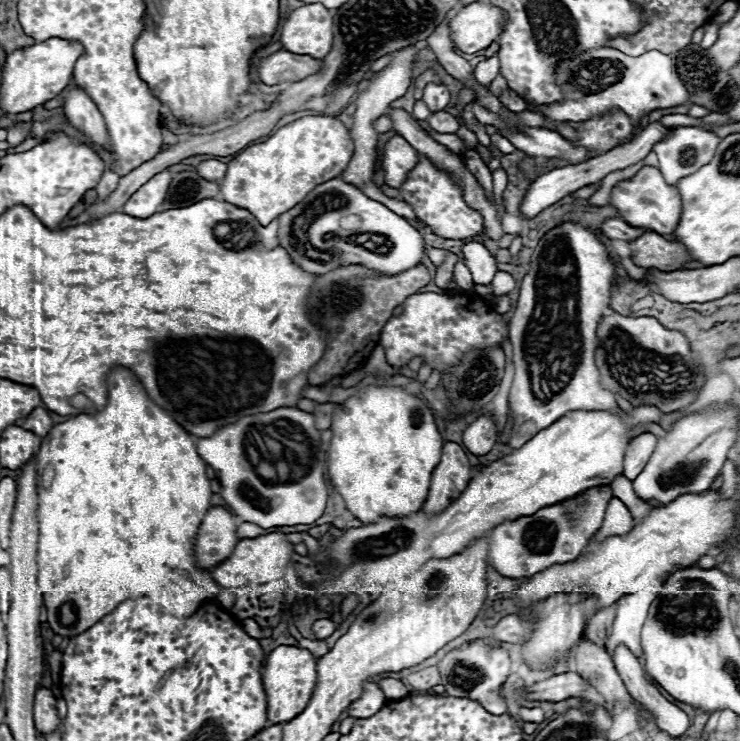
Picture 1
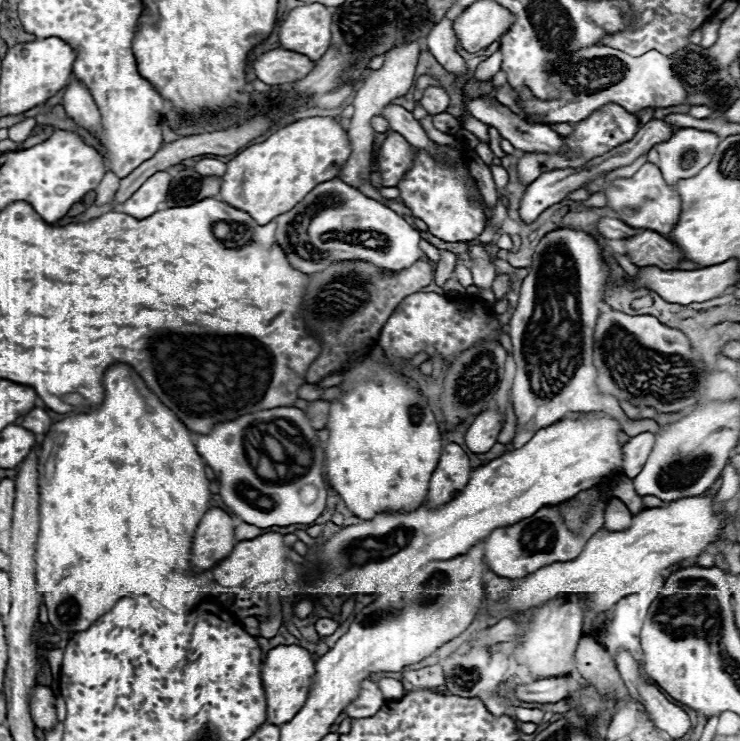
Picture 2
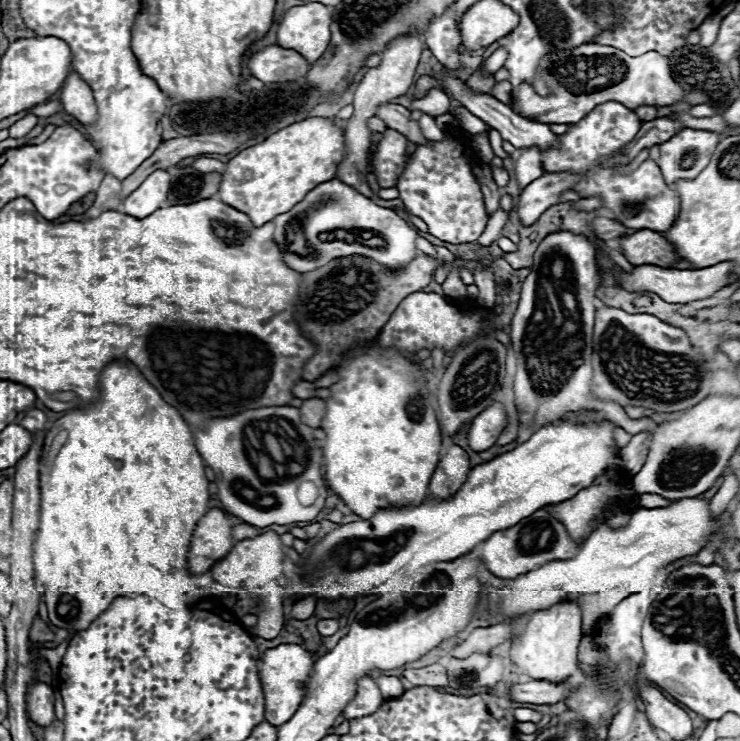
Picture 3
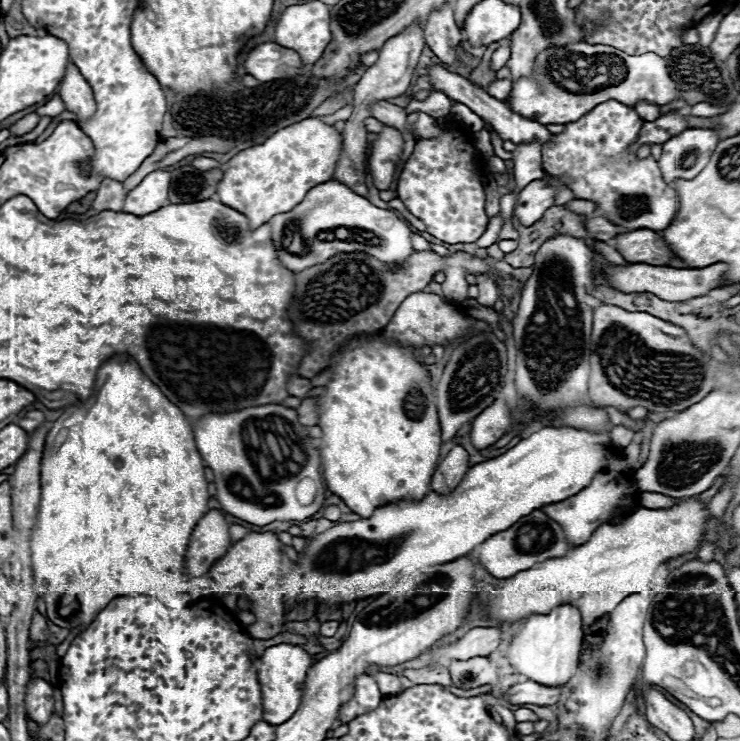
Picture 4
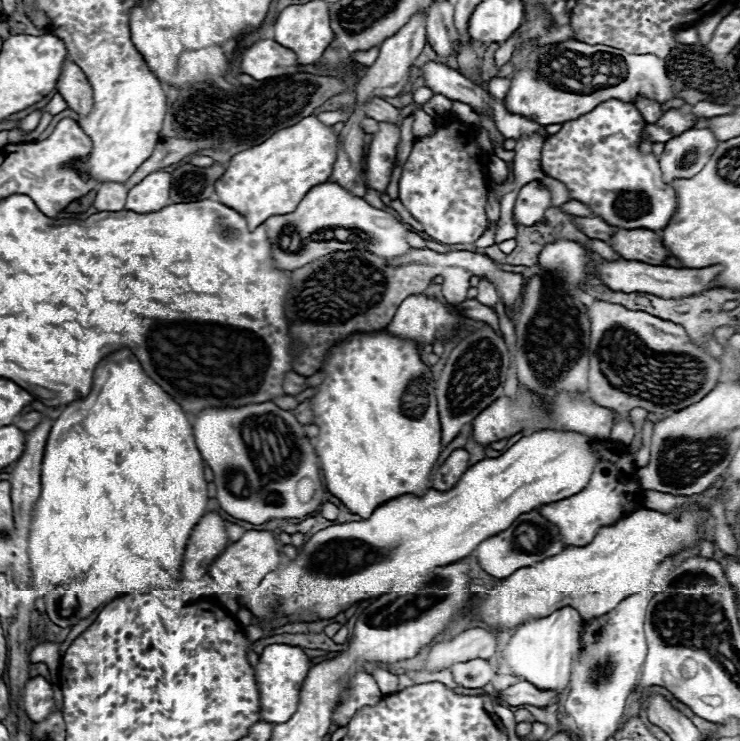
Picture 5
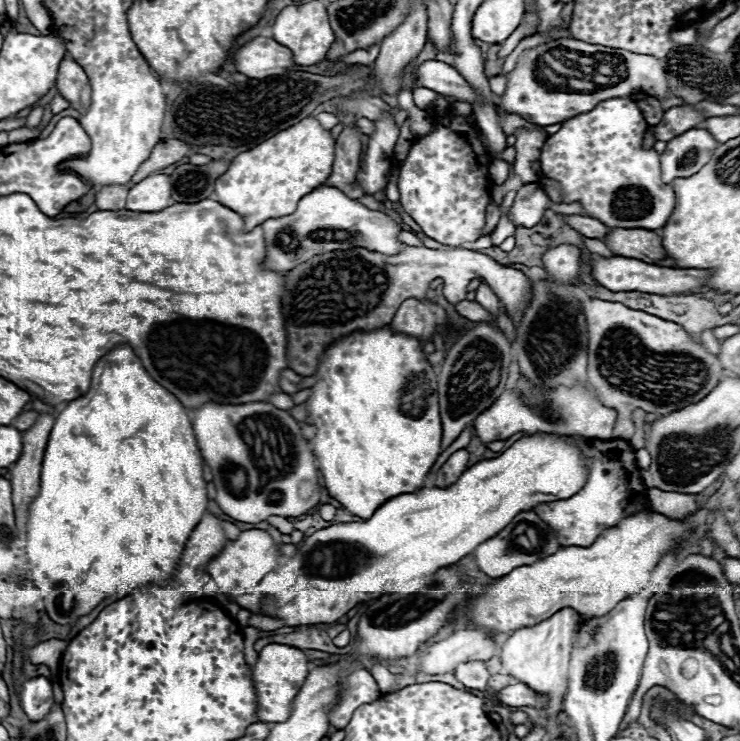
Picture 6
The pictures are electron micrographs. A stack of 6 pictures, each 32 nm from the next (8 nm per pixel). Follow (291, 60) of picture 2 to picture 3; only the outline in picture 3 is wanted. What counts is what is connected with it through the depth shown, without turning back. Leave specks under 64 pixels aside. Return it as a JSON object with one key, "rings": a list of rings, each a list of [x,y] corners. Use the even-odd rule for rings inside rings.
{"rings":[[[272,44],[250,54],[246,68],[262,82],[288,82],[306,76],[310,64],[298,52]]]}

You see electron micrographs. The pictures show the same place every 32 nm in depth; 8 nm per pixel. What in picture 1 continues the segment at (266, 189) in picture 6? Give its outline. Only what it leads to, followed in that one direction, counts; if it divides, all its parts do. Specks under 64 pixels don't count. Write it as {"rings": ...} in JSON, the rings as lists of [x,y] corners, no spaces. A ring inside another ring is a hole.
{"rings":[[[304,116],[282,126],[266,142],[248,146],[228,162],[228,172],[220,186],[222,200],[248,210],[266,226],[282,212],[288,212],[294,204],[302,202],[318,184],[338,178],[350,162],[352,152],[350,132],[338,118]]]}

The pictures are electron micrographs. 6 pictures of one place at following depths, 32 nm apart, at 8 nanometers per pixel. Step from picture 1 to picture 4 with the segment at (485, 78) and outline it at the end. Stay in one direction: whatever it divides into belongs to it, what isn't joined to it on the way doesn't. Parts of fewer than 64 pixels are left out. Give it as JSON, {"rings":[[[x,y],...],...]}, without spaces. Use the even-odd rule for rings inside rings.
{"rings":[[[500,46],[500,48],[492,54],[492,68],[494,68],[494,70],[500,70],[500,68],[506,64],[508,58],[510,58],[510,46]]]}

